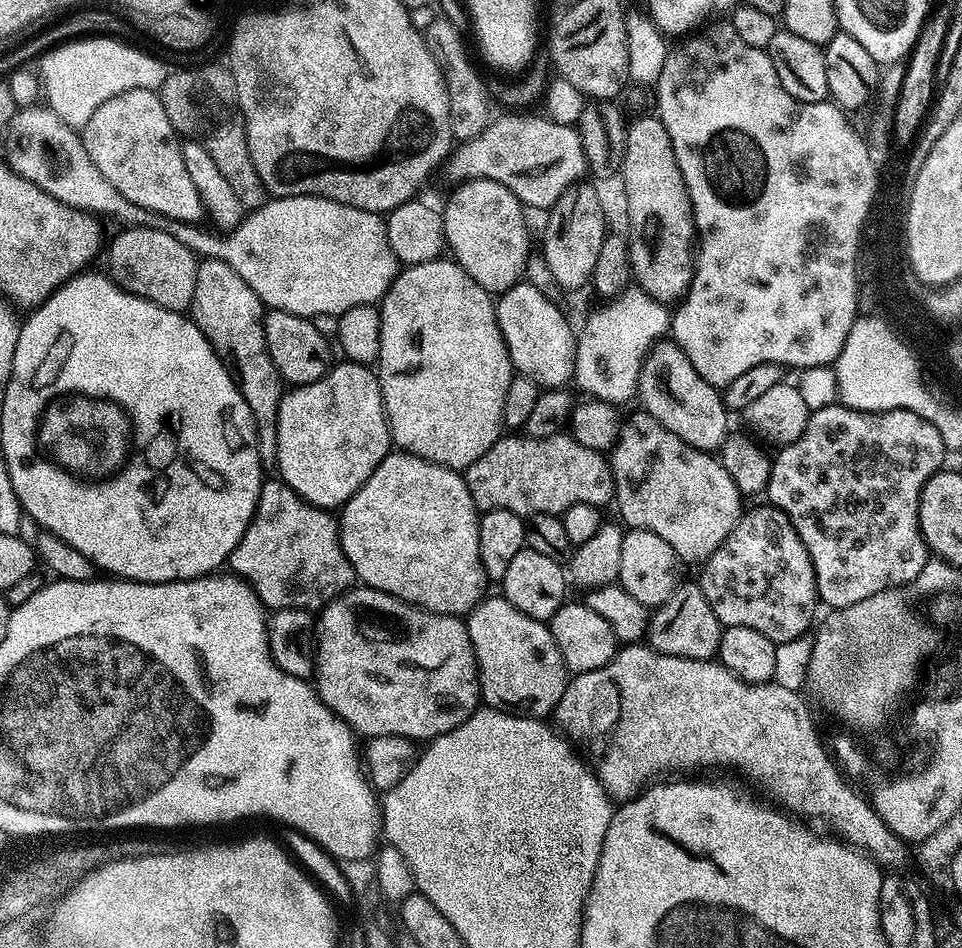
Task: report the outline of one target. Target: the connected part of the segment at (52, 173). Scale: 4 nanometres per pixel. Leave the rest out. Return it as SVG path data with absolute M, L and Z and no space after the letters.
M41 106L19 107L4 133L5 163L12 172L31 184L38 186L56 200L69 205L76 211L87 212L94 216L102 214L118 220L123 227L138 227L160 230L176 238L172 224L180 219L166 218L164 214L136 206L119 194L114 186L103 177L102 172L90 159L83 137L68 124L62 122L51 108Z

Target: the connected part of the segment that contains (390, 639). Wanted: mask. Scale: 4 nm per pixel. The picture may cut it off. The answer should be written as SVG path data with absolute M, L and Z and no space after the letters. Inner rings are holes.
M353 586L319 609L314 620L314 687L321 702L364 738L401 736L427 742L466 722L482 704L467 623L458 616L426 612L367 586Z

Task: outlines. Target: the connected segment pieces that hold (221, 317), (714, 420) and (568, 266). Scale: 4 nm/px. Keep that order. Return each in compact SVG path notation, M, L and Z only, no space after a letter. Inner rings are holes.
M204 258L197 263L190 319L200 327L212 349L220 355L242 398L246 398L246 406L250 406L258 434L260 466L265 473L272 474L277 471L278 410L286 384L280 379L280 372L266 346L265 311L266 305L260 301L258 294L242 282L240 275L225 260Z
M660 342L655 345L640 374L638 400L640 398L641 402L644 403L641 404L643 411L648 412L658 422L662 422L662 426L666 426L666 430L670 430L670 434L682 438L682 442L686 442L703 452L715 453L723 447L724 439L730 435L730 428L728 428L730 409L724 403L721 389L706 382L706 378L702 378L702 374L698 374L698 370L694 370L690 358L686 358L686 354L676 343L664 343Z
M588 182L574 186L565 192L564 197L547 213L548 229L544 232L544 248L542 254L546 258L546 266L558 281L558 287L565 293L576 292L579 288L589 287L594 265L598 263L598 253L602 251L602 242L606 235L604 229L604 204L600 196L588 185Z

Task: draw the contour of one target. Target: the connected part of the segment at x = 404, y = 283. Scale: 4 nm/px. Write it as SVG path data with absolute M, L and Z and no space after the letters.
M441 258L422 262L421 264L407 265L397 275L393 284L388 287L384 299L379 301L380 321L382 322L382 346L378 361L378 375L380 377L380 389L384 399L384 412L388 416L388 433L392 435L393 445L397 449L414 454L423 460L429 460L435 464L441 464L447 468L467 470L494 442L500 439L504 428L504 415L502 406L506 402L506 390L510 390L510 382L514 375L512 359L508 353L506 342L502 338L502 330L496 321L496 305L493 293L487 292L462 266L451 258Z

